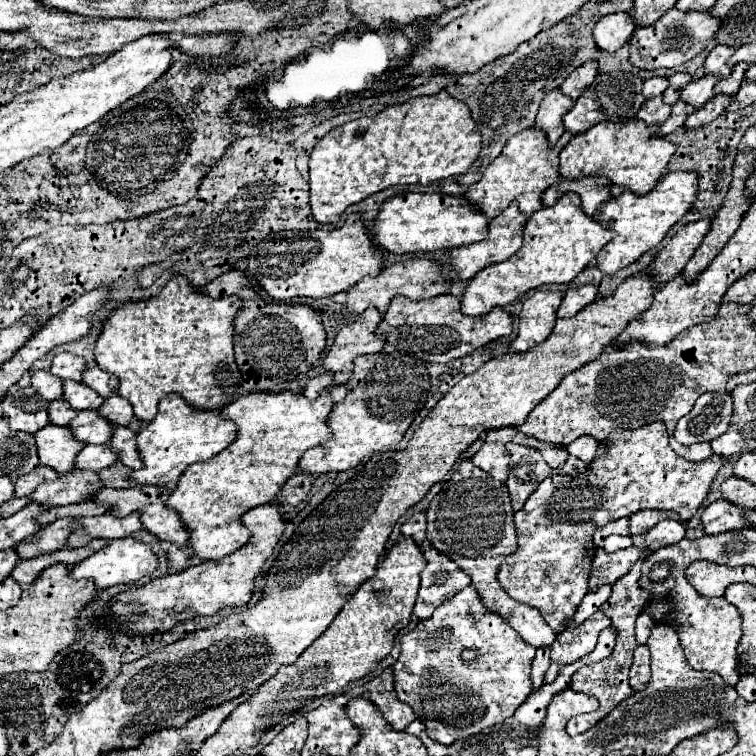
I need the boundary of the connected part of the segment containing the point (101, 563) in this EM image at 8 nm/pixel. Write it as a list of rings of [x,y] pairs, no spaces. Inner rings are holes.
[[[120,538],[120,540],[112,540],[108,546],[100,548],[96,554],[88,556],[86,560],[70,566],[68,576],[74,578],[74,580],[80,580],[80,578],[94,580],[96,588],[104,590],[104,588],[110,588],[110,586],[116,586],[116,584],[132,584],[132,582],[152,574],[156,570],[156,566],[158,566],[158,558],[150,550],[148,544],[138,542],[134,538]]]

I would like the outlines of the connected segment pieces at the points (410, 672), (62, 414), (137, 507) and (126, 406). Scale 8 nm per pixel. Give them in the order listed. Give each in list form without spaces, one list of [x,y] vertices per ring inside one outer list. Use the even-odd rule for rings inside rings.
[[[466,586],[456,596],[444,600],[430,618],[420,620],[414,630],[400,636],[400,656],[392,666],[394,690],[398,698],[410,704],[416,716],[426,724],[428,736],[444,746],[450,746],[456,740],[492,728],[514,714],[514,710],[532,692],[530,664],[534,654],[536,648],[526,644],[500,616],[494,616],[488,608],[484,608],[478,600],[478,592],[474,592],[472,586]],[[464,648],[476,648],[478,658],[474,662],[464,662],[460,656]]]
[[[58,398],[52,400],[48,406],[48,418],[50,424],[58,424],[58,426],[68,426],[70,420],[76,416],[76,412],[70,408],[70,404],[66,404],[66,400]]]
[[[104,488],[100,490],[92,502],[102,504],[108,508],[108,514],[124,518],[132,512],[140,512],[142,514],[142,528],[152,532],[154,536],[158,536],[160,540],[172,542],[180,548],[186,548],[186,532],[182,528],[182,522],[178,520],[178,512],[168,510],[164,504],[168,500],[170,488],[122,488],[122,490],[114,490],[114,488]]]
[[[112,392],[108,398],[104,398],[102,408],[98,408],[98,412],[110,420],[112,424],[118,426],[128,426],[134,432],[138,432],[142,428],[142,422],[132,414],[132,404],[128,400],[122,400],[116,392]]]

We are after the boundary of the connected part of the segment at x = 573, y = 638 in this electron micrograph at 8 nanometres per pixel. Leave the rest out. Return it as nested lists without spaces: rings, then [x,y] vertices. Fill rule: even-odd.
[[[602,612],[592,614],[580,626],[568,628],[562,636],[556,636],[552,644],[552,664],[544,676],[544,682],[554,682],[558,676],[558,668],[566,666],[586,654],[590,654],[596,646],[598,634],[610,626],[610,620],[602,616]]]

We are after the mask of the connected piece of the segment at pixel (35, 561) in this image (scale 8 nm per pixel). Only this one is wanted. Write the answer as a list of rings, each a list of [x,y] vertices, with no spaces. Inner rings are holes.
[[[64,550],[50,552],[50,554],[42,554],[42,556],[30,558],[30,560],[20,560],[20,562],[16,564],[16,568],[12,570],[10,576],[12,576],[20,586],[26,588],[26,586],[30,586],[30,584],[36,580],[36,576],[38,576],[38,572],[42,572],[42,568],[48,568],[48,566],[58,564],[58,562],[70,564],[72,560],[64,560],[64,558],[62,558],[62,552],[64,552]]]

